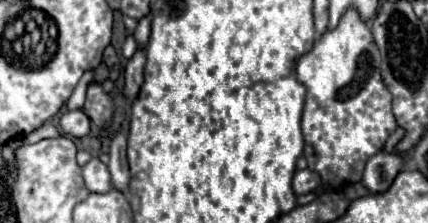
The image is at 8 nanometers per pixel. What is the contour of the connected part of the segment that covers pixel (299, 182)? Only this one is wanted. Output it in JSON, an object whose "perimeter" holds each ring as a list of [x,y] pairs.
{"perimeter":[[[309,169],[297,171],[295,177],[293,177],[293,191],[295,191],[295,195],[311,193],[313,189],[317,189],[317,185],[319,185],[319,175],[309,171]]]}

